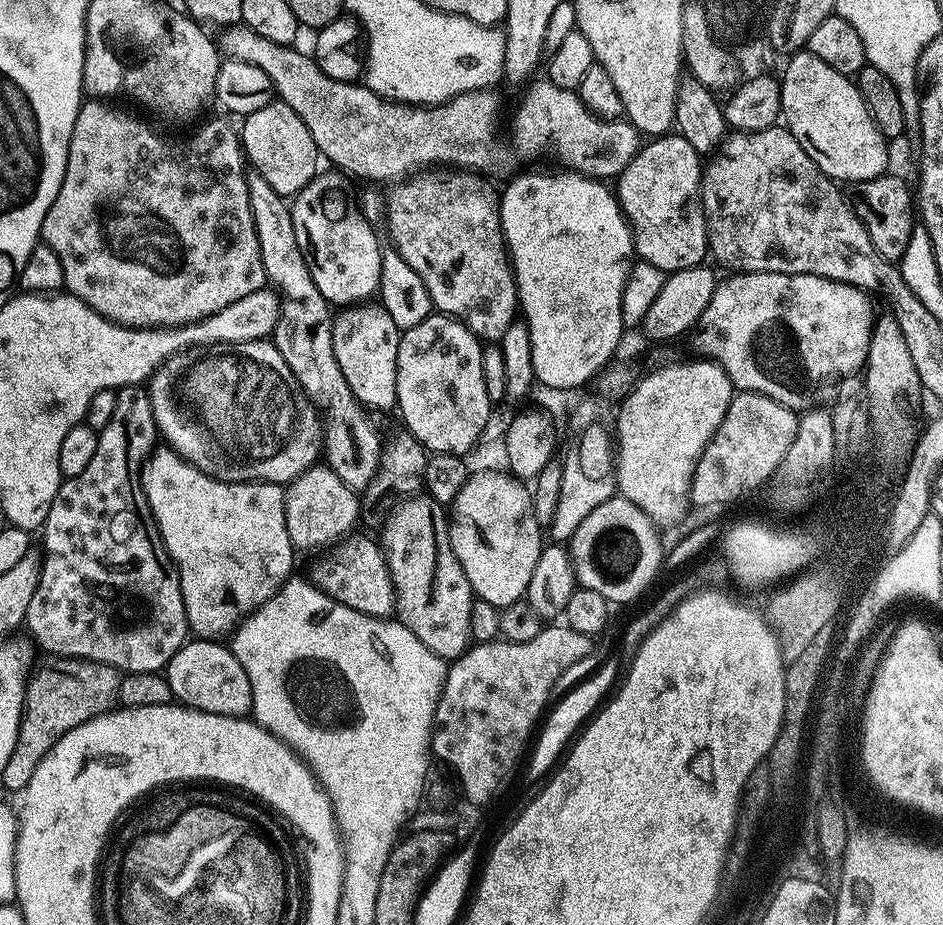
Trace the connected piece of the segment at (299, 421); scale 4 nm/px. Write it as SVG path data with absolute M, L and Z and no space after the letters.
M251 340L250 342L202 344L183 349L175 355L169 356L146 384L148 397L152 403L152 413L156 419L156 426L163 443L187 463L192 464L202 474L212 476L222 482L231 484L247 484L249 482L263 482L265 484L279 484L287 486L296 476L300 476L305 469L315 465L322 456L322 420L312 401L306 393L297 386L292 378L292 372L286 366L286 358L278 354L275 343L268 340Z

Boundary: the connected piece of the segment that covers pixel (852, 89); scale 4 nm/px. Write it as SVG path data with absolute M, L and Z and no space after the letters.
M807 50L797 52L785 64L788 65L780 80L782 120L794 138L798 138L802 150L806 150L820 169L837 182L885 175L890 144L878 130L855 83Z

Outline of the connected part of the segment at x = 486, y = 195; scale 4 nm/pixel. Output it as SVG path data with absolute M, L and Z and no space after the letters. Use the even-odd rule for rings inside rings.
M424 170L411 178L401 179L393 183L388 192L388 236L392 239L391 247L426 282L426 290L430 290L433 309L437 313L453 317L465 324L468 329L484 342L498 342L502 334L511 326L512 321L518 316L518 297L516 295L516 274L512 271L512 261L510 259L510 249L504 242L504 230L500 225L500 196L486 181L472 170L456 170L460 172L446 172L450 170Z

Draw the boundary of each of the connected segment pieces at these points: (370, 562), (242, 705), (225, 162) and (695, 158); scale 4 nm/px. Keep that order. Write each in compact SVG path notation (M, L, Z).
M345 535L338 539L312 564L311 583L315 584L331 600L350 606L367 616L388 618L396 606L396 593L392 590L392 579L388 563L384 561L384 550L375 539L368 536Z
M192 638L184 643L166 669L170 690L179 703L189 708L244 718L252 710L250 678L246 678L246 670L242 670L242 662L238 662L231 647L224 645L223 648L222 645L223 643L215 640L199 638Z
M88 98L81 103L80 113L74 122L74 134L70 134L66 174L62 178L58 198L54 198L54 206L46 210L46 218L42 222L40 234L43 243L48 244L50 250L58 254L58 262L62 262L64 288L114 324L121 324L124 328L153 330L179 328L183 324L204 320L226 310L230 302L238 302L238 298L246 298L246 294L254 294L254 290L265 287L262 254L248 197L250 181L244 177L246 157L237 129L216 120L213 124L202 125L185 144L167 144L166 141L159 140L142 121L131 120L126 113L115 112L108 104L111 103L100 98Z
M665 134L657 136L647 141L648 145L641 147L633 160L625 167L624 171L618 177L618 183L615 185L614 192L620 202L620 211L624 213L624 219L628 221L628 227L632 229L632 247L635 255L641 260L650 262L650 266L658 266L658 270L662 270L665 274L681 272L687 268L699 268L705 263L708 251L708 223L704 217L704 203L700 201L700 178L702 175L702 156L694 150L694 146L690 146L690 142L686 142L686 138L679 134Z

